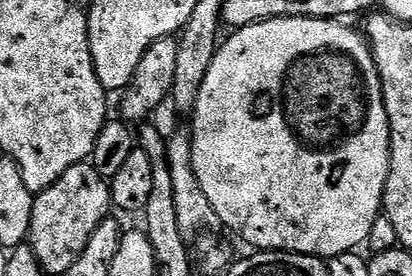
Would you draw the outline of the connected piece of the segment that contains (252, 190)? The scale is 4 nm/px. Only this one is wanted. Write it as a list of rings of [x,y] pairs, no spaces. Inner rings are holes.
[[[275,17],[272,21],[259,21],[255,25],[246,25],[244,29],[234,30],[230,34],[232,37],[220,44],[219,50],[215,53],[213,63],[209,67],[209,75],[205,75],[205,83],[201,85],[201,95],[197,99],[193,116],[190,118],[191,126],[189,132],[191,135],[191,162],[193,163],[193,171],[197,175],[197,179],[201,183],[201,187],[205,190],[205,195],[209,199],[209,203],[213,203],[213,211],[218,215],[220,222],[225,226],[228,225],[237,236],[243,241],[248,241],[255,251],[270,251],[273,253],[304,253],[310,257],[322,257],[330,259],[349,253],[360,248],[359,244],[366,242],[373,231],[373,223],[381,215],[383,208],[383,192],[387,186],[387,176],[391,170],[391,128],[389,127],[389,115],[385,107],[385,99],[383,98],[383,80],[379,77],[379,67],[375,62],[375,56],[371,54],[370,44],[362,32],[359,33],[355,29],[350,29],[347,23],[339,19],[328,19],[326,17]]]

